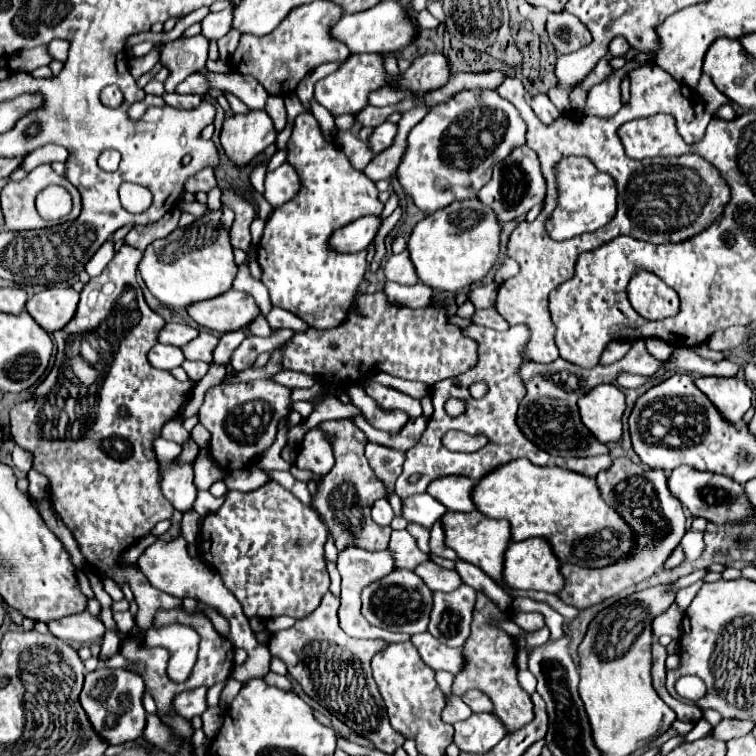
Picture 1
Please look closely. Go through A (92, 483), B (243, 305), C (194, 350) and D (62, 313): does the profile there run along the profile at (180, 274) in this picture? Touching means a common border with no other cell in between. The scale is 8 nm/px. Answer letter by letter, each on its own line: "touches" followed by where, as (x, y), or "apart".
A: touches (139, 261)
B: touches (207, 299)
C: apart
D: apart

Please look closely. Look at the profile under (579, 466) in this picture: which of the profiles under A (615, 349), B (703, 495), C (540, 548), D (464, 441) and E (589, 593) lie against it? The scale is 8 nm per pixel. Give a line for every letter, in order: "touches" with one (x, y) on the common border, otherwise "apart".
A: apart
B: apart
C: apart
D: apart
E: touches (606, 468)

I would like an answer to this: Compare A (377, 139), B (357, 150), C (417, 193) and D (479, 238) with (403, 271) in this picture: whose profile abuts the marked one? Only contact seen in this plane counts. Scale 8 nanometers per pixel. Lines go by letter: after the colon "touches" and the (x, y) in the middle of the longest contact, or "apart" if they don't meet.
A: apart
B: apart
C: apart
D: touches (412, 265)

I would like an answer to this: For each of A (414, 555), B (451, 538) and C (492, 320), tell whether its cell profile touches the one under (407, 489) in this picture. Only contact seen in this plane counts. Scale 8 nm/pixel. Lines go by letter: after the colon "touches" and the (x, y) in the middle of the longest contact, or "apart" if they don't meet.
A: apart
B: apart
C: touches (491, 328)

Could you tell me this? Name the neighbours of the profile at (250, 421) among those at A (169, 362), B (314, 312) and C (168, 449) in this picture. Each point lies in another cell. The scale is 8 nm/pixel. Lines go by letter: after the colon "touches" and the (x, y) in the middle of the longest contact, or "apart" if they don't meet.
A: apart
B: apart
C: apart

